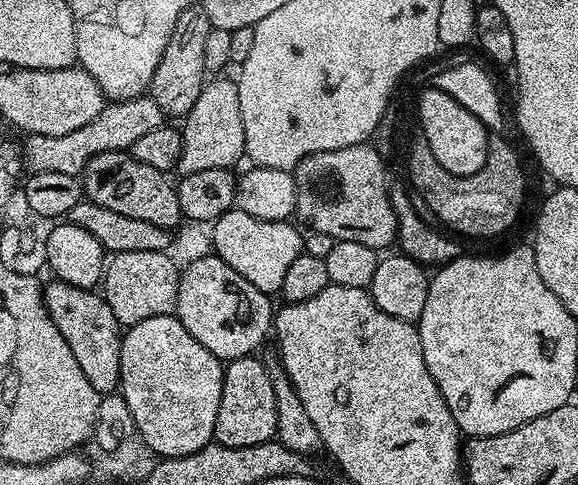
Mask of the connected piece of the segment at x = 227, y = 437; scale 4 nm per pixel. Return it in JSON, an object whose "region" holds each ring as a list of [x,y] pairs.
{"region":[[[258,356],[231,358],[222,372],[220,408],[216,416],[213,441],[228,448],[248,448],[252,444],[264,444],[277,435],[276,392],[272,388],[271,371],[266,371]]]}

